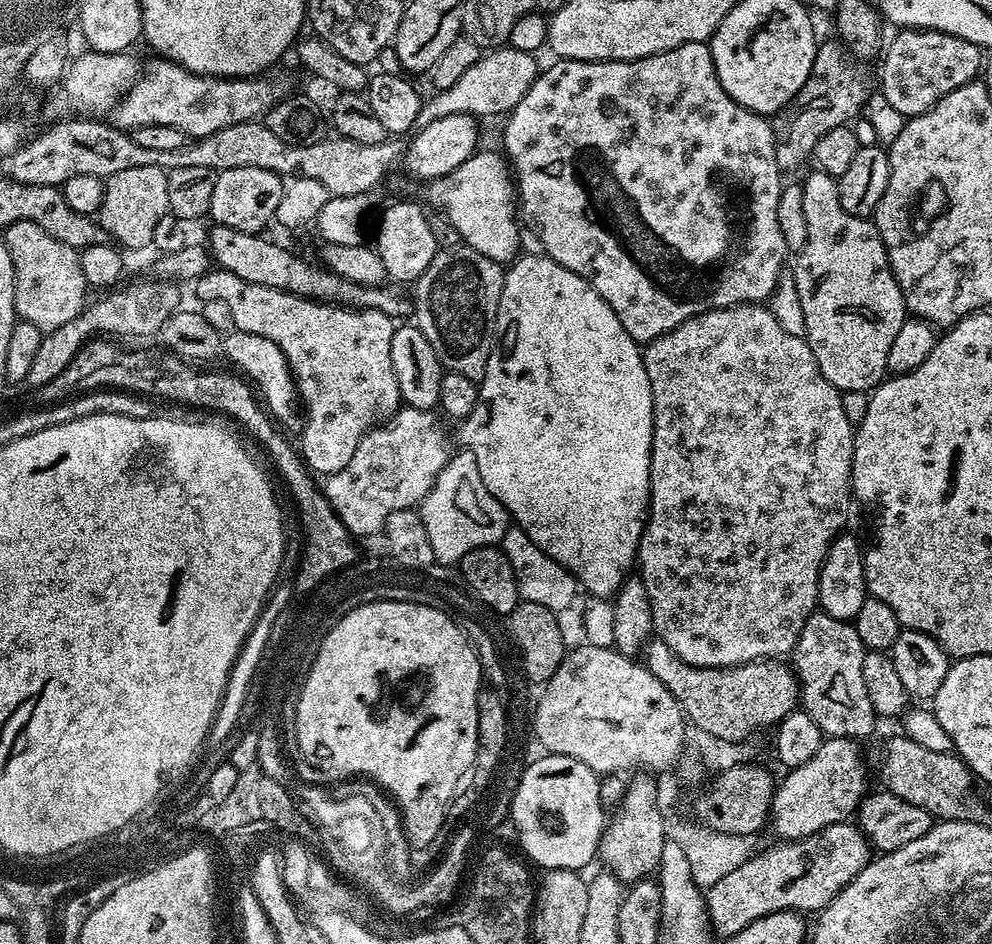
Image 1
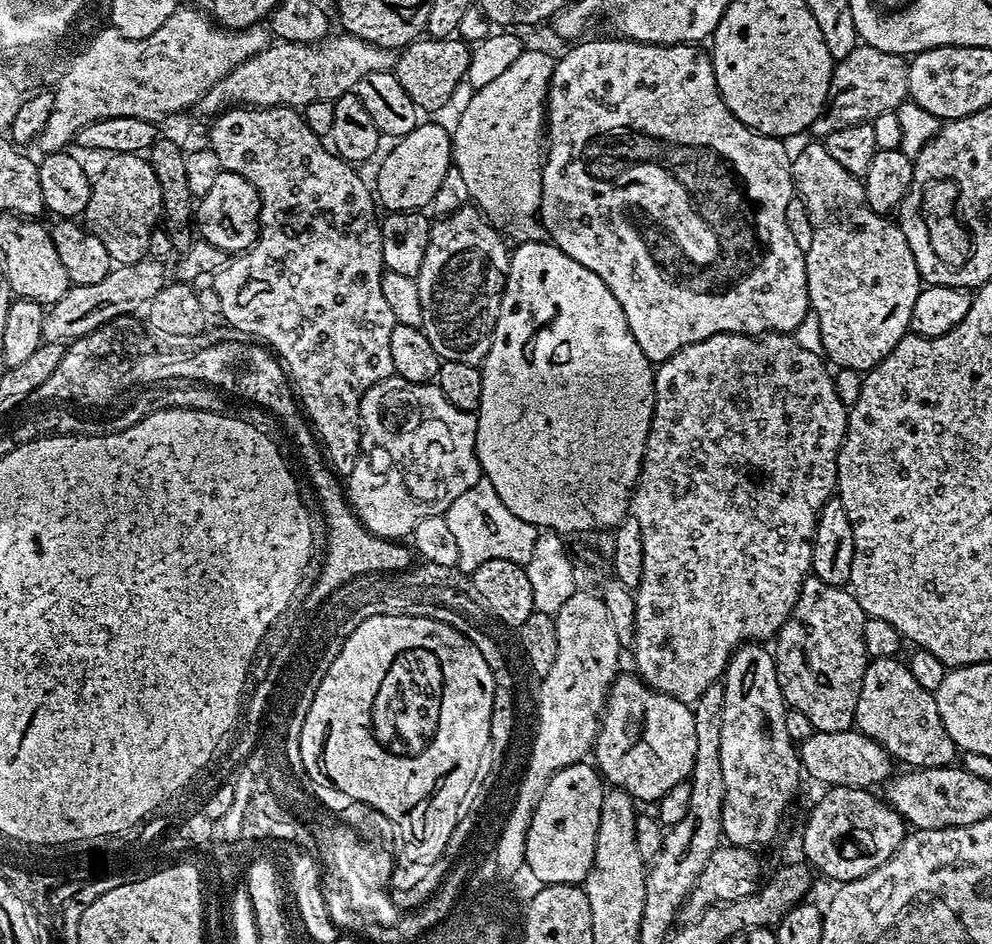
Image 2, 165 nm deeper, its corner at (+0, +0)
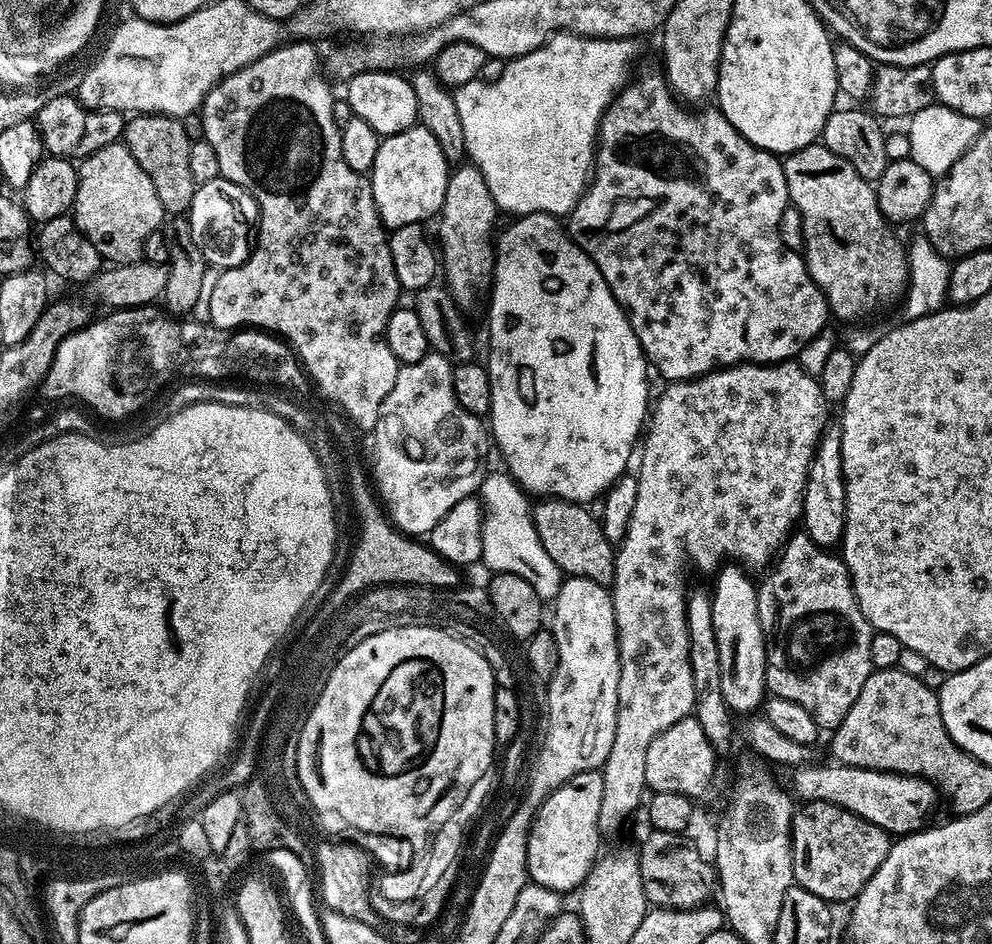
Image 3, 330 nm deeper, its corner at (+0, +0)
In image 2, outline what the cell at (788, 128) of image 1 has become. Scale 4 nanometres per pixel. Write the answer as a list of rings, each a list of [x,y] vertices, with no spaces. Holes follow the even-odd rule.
[[[861,43],[833,67],[828,100],[820,116],[812,124],[811,135],[823,138],[834,134],[834,130],[846,130],[846,126],[867,124],[880,114],[895,112],[896,108],[907,100],[908,65],[905,57]]]

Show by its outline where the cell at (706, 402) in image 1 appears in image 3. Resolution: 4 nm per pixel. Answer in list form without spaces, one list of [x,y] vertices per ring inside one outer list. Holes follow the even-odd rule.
[[[799,362],[733,364],[730,368],[718,368],[715,372],[708,372],[705,376],[697,376],[694,380],[677,380],[669,383],[667,387],[668,389],[657,400],[655,397],[654,407],[651,409],[650,419],[647,421],[646,431],[642,436],[642,447],[638,452],[640,472],[635,473],[638,482],[638,502],[634,502],[634,514],[630,518],[630,526],[626,530],[624,539],[616,548],[616,569],[610,585],[614,618],[616,619],[618,654],[620,655],[620,677],[618,678],[618,714],[614,730],[614,746],[610,746],[610,754],[602,769],[604,797],[598,814],[598,822],[600,831],[604,834],[618,831],[627,822],[628,815],[639,804],[641,807],[648,788],[646,750],[650,746],[650,742],[654,742],[654,738],[658,738],[658,734],[662,734],[667,728],[674,726],[674,722],[685,720],[688,716],[693,715],[696,706],[694,677],[690,674],[690,642],[686,626],[686,606],[690,592],[689,589],[684,589],[684,563],[687,562],[689,556],[702,571],[709,572],[709,574],[715,573],[729,558],[749,569],[760,567],[763,569],[765,566],[771,565],[774,557],[784,547],[785,540],[793,531],[792,523],[795,520],[797,523],[801,519],[804,511],[804,487],[808,477],[808,467],[816,453],[820,435],[830,424],[830,420],[828,420],[830,405],[822,394],[819,379],[811,376],[806,370],[802,370]]]

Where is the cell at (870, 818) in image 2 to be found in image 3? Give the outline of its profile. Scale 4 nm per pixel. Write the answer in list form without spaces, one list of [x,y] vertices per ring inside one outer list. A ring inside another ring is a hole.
[[[825,800],[801,803],[792,814],[792,879],[818,898],[855,901],[882,866],[890,847],[889,833]]]

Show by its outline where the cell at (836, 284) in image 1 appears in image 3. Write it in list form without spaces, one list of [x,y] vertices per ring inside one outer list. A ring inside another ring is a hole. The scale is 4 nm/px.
[[[817,142],[806,146],[797,152],[789,152],[783,157],[784,173],[786,174],[786,186],[788,187],[788,199],[791,207],[800,211],[802,218],[802,230],[804,231],[804,251],[802,253],[805,264],[808,265],[808,273],[813,282],[822,290],[822,294],[828,303],[829,313],[840,320],[856,320],[859,316],[868,316],[875,308],[880,308],[883,304],[888,304],[891,300],[899,301],[903,297],[908,287],[908,258],[905,245],[900,245],[900,240],[895,236],[893,225],[885,220],[880,212],[880,207],[876,201],[876,189],[869,181],[862,179],[856,173],[854,166],[846,162],[846,158],[838,158],[829,148],[824,147],[823,143]]]

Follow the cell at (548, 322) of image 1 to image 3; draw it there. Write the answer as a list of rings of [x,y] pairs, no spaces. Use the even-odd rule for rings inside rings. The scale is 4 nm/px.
[[[535,212],[517,216],[511,222],[513,224],[495,241],[496,269],[490,287],[492,305],[488,308],[488,360],[486,359],[492,395],[490,436],[494,441],[495,451],[497,448],[504,455],[503,467],[525,493],[536,498],[569,500],[575,504],[588,506],[591,505],[591,500],[599,501],[612,487],[612,483],[629,471],[628,459],[631,456],[633,459],[634,449],[641,439],[642,429],[650,412],[650,396],[648,400],[650,365],[644,359],[644,351],[630,326],[628,315],[618,306],[606,278],[602,278],[598,266],[594,266],[588,255],[572,241],[572,237],[562,227],[561,221],[545,212]]]

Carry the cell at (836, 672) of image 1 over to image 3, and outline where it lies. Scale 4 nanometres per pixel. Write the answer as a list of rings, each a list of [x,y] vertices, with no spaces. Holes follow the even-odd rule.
[[[800,530],[785,540],[767,572],[768,577],[759,581],[756,589],[760,625],[764,631],[764,643],[768,646],[767,691],[772,696],[798,702],[798,706],[802,706],[821,729],[835,730],[842,718],[846,718],[850,706],[854,706],[858,690],[862,690],[866,678],[874,671],[870,662],[874,629],[858,606],[848,568],[835,551],[818,546]]]

